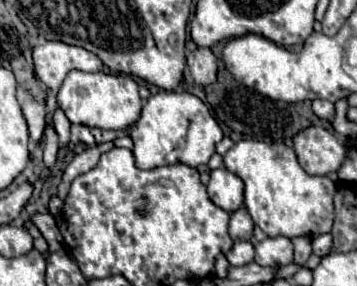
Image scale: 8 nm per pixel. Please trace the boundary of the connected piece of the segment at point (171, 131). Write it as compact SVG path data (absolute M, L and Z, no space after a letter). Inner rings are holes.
M159 91L143 105L141 119L131 127L131 139L135 143L133 155L139 169L153 169L173 163L197 167L211 159L215 145L223 139L223 131L211 117L207 105L193 93Z

